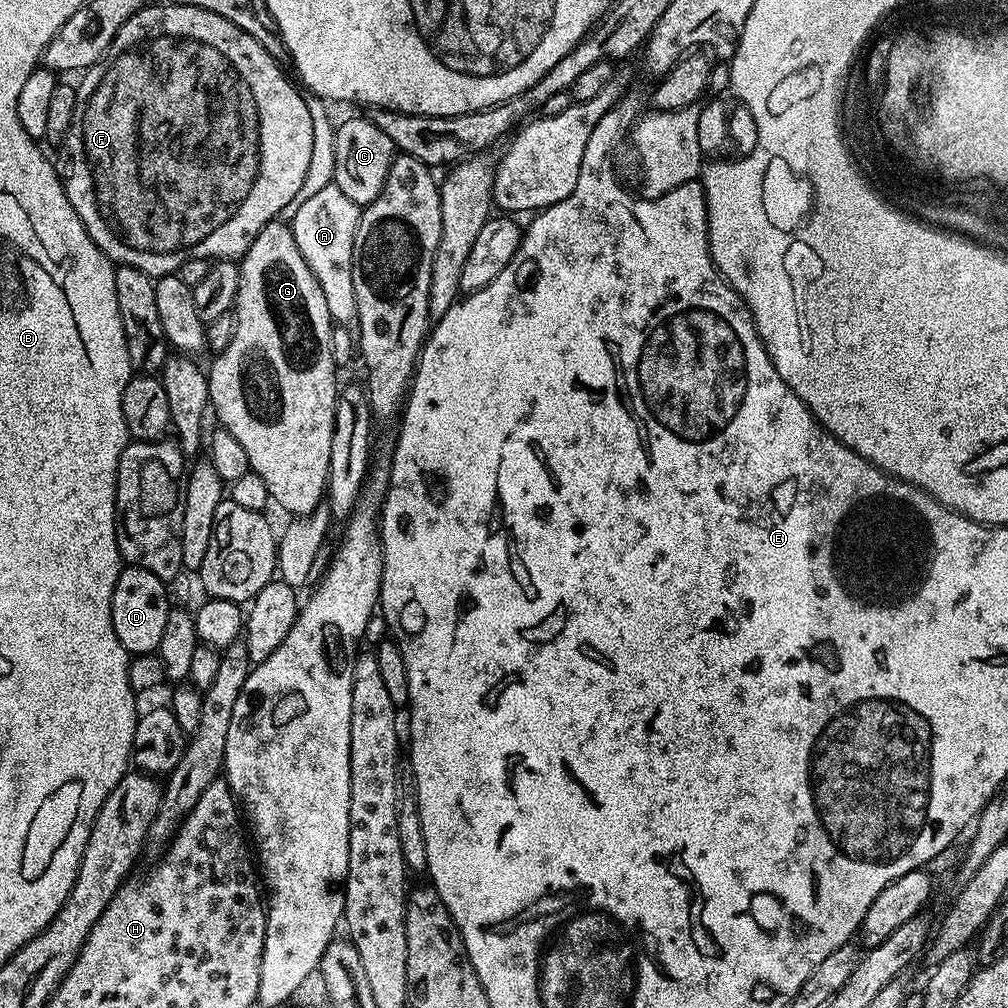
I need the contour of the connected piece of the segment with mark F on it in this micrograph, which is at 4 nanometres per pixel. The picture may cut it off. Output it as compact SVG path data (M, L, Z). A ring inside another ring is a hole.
M180 2L180 4L152 4L149 8L148 5L142 6L124 23L122 30L118 30L118 34L110 42L110 46L108 47L108 51L105 52L104 57L79 77L81 80L76 88L76 114L70 122L68 133L64 135L63 141L58 148L58 151L60 151L58 171L61 180L64 182L66 198L70 198L70 206L74 206L78 218L82 218L82 226L86 226L88 236L107 254L113 265L119 266L125 264L134 270L142 270L148 276L159 278L179 273L182 262L186 262L195 256L209 262L243 257L245 250L252 245L252 237L260 233L265 226L273 223L279 217L276 215L303 190L304 183L308 180L308 171L312 168L312 151L316 148L316 124L312 121L312 112L308 109L307 102L300 97L301 89L295 83L292 85L288 81L287 74L280 67L281 65L276 59L253 36L246 34L246 30L234 26L234 22L222 18L222 14L214 14L210 10L202 10L198 6L190 6L187 2Z

